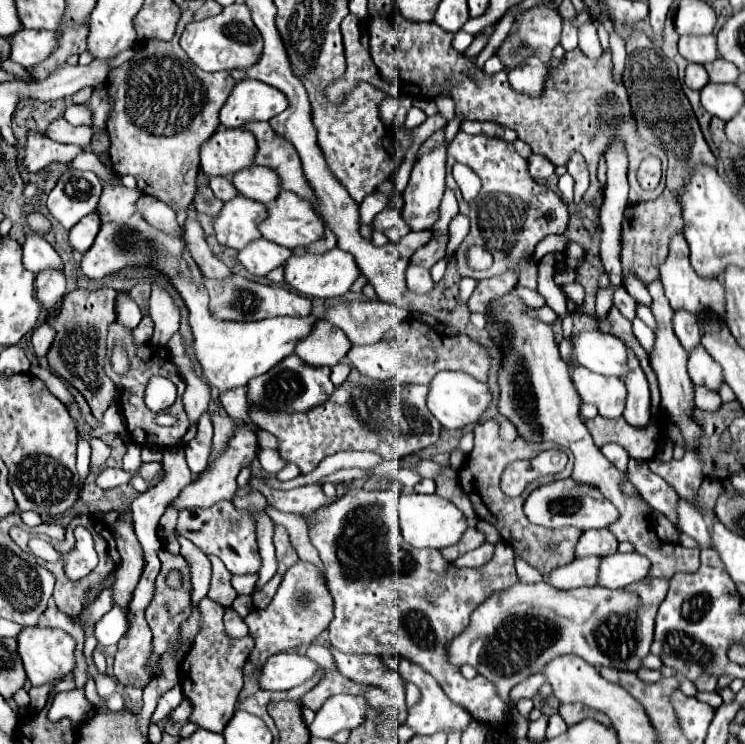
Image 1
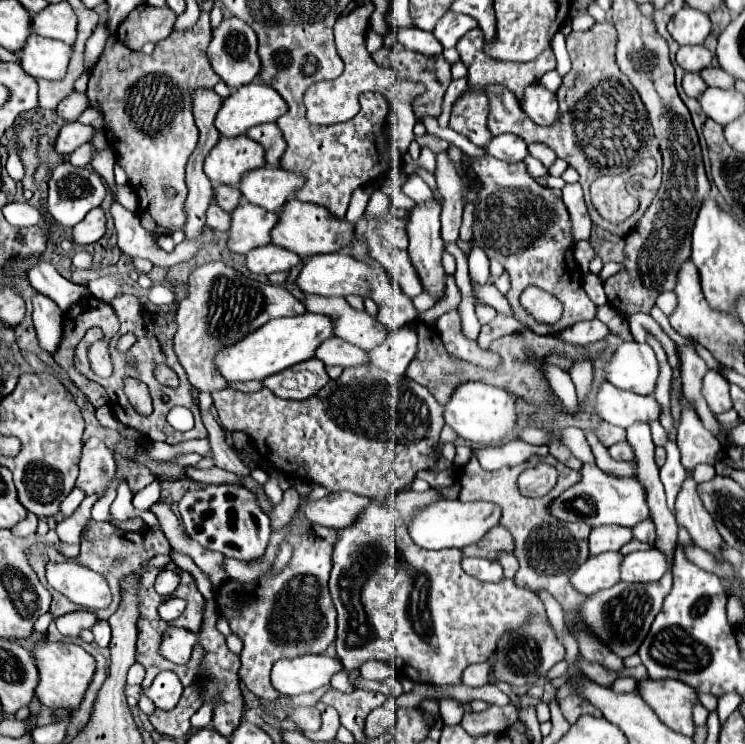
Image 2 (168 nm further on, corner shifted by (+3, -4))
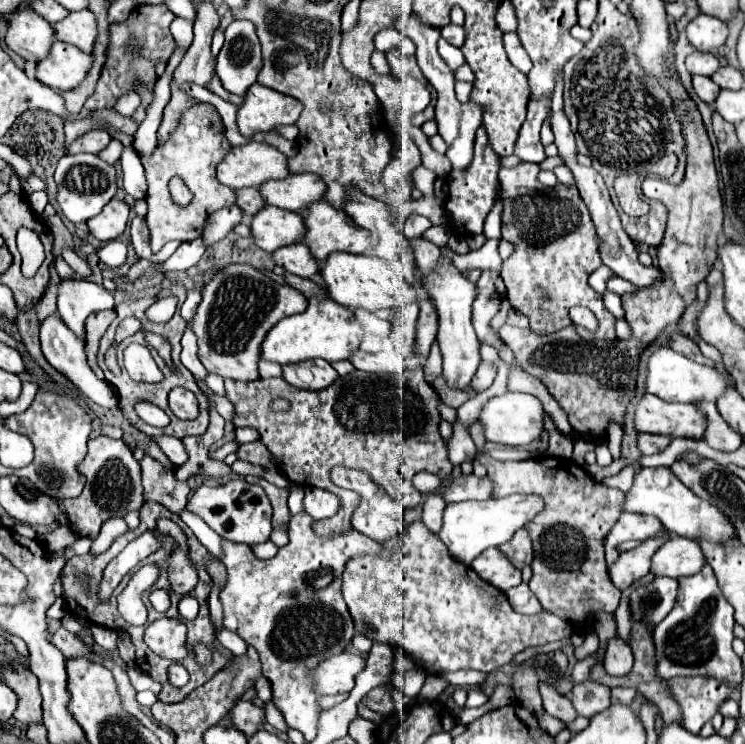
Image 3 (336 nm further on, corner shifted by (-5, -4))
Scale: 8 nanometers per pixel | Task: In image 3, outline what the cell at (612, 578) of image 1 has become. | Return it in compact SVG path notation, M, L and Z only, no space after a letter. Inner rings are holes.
M673 538L667 540L651 558L651 572L655 576L681 578L699 572L705 564L703 552L695 540Z

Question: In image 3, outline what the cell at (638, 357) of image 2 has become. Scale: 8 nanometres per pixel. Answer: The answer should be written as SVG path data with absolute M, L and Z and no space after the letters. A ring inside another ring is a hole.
M657 348L651 352L647 360L647 392L659 396L665 402L689 402L695 404L699 400L715 402L721 392L727 388L727 382L709 366L701 366L693 360L687 360L683 354L673 352L671 348Z

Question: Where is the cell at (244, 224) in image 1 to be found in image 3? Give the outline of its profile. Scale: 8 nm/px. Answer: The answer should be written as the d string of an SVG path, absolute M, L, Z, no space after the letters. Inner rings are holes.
M275 206L261 208L251 220L251 236L255 244L265 252L275 252L281 246L299 242L303 232L305 226L301 214Z

